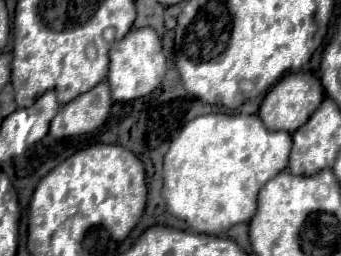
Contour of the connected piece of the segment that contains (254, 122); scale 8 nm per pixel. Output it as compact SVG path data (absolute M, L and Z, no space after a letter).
M205 114L205 116L197 116L193 118L191 122L187 122L180 129L173 134L171 138L169 152L165 156L165 166L163 166L163 200L165 200L165 206L167 210L183 220L187 224L187 228L191 232L197 232L197 234L211 234L211 236L223 236L229 232L231 226L235 224L241 224L241 222L249 222L255 214L255 208L257 208L257 192L261 190L261 186L271 180L273 176L277 176L279 172L283 172L287 168L287 162L289 162L289 152L291 152L291 134L289 132L273 132L273 130L267 130L261 122L259 116L251 114Z

